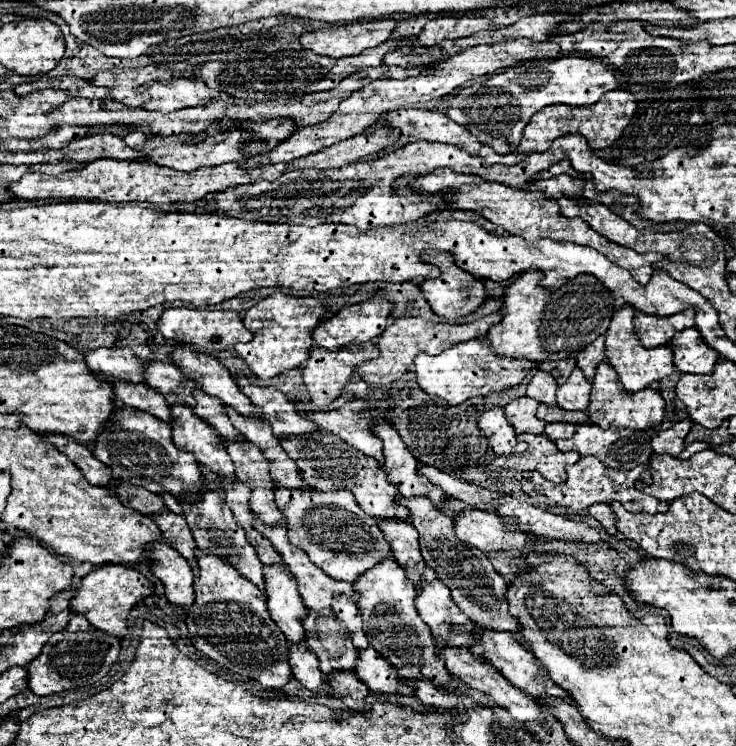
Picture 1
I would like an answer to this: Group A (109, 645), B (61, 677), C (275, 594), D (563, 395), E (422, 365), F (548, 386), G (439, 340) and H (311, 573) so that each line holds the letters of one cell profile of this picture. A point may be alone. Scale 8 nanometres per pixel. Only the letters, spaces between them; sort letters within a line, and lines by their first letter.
A B
C
D
E
F
G
H

